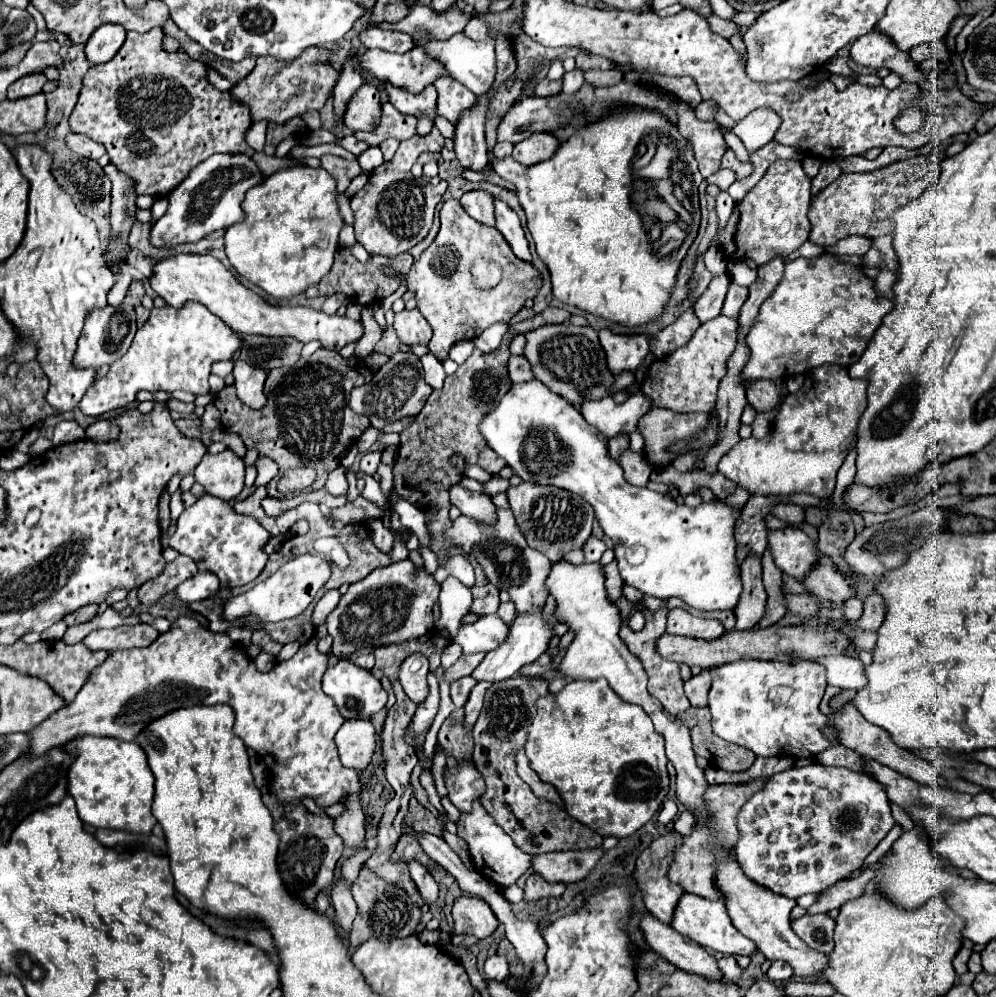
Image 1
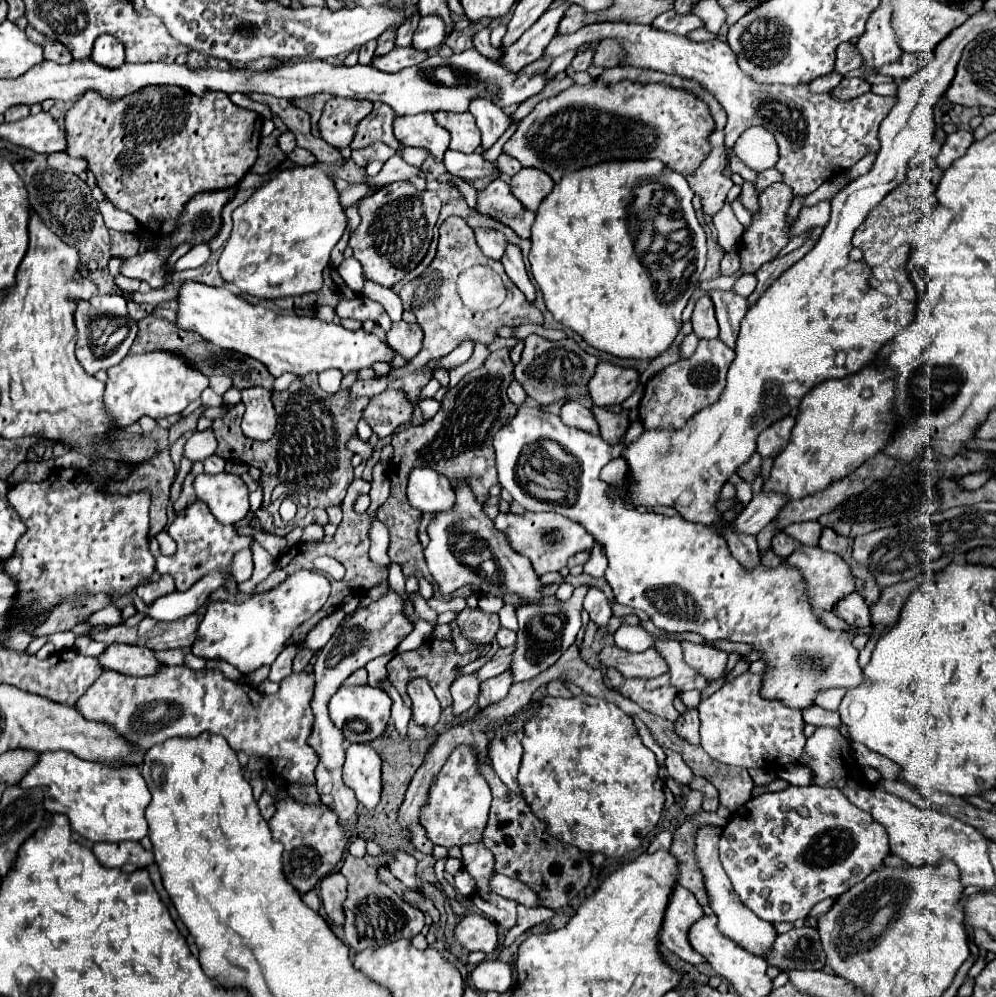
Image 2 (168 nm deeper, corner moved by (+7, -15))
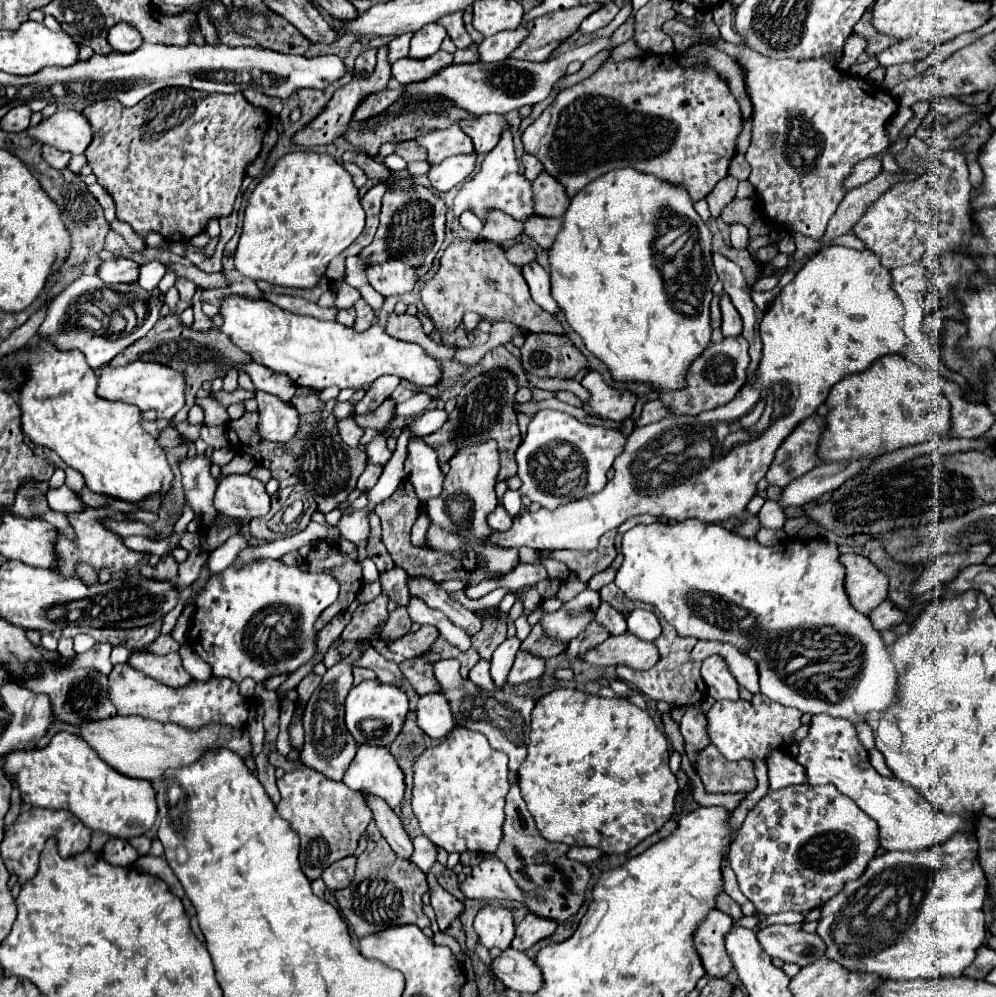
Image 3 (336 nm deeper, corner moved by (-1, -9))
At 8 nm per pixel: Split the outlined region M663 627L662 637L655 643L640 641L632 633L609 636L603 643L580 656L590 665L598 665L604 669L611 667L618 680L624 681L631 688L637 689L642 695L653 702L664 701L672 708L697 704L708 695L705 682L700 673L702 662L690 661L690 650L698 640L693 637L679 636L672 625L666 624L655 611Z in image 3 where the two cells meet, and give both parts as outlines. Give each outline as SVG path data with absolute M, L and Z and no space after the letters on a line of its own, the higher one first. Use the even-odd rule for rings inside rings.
M655 611L655 615L660 619L663 627L662 637L655 642L660 660L653 668L645 671L637 671L626 667L625 664L620 664L614 670L615 676L631 688L637 689L647 699L653 702L664 701L672 708L704 701L708 693L700 673L702 662L694 662L689 659L690 650L697 644L698 640L690 636L679 636L675 628L666 624L658 612Z
M632 633L609 636L603 643L584 653L580 659L590 665L598 665L604 669L615 670L620 664L637 671L645 671L654 667L660 660L655 643L640 641Z

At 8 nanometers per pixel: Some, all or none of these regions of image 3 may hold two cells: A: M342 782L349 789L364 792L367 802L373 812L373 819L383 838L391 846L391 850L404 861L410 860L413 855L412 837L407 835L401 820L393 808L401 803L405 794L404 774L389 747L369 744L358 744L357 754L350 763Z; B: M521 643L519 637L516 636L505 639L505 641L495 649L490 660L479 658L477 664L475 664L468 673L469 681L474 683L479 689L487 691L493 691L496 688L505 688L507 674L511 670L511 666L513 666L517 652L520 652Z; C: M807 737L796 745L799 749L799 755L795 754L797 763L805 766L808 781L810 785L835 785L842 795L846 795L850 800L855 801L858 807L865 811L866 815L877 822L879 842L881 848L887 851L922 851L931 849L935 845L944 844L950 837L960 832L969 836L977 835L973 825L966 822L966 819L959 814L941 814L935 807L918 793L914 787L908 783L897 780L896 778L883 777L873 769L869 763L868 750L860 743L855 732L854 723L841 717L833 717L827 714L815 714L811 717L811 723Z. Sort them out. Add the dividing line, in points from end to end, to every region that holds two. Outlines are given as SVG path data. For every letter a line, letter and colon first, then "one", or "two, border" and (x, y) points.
A: two, border (364, 792), (373, 794), (392, 808)
B: two, border (490, 660), (490, 677), (496, 687)
C: one

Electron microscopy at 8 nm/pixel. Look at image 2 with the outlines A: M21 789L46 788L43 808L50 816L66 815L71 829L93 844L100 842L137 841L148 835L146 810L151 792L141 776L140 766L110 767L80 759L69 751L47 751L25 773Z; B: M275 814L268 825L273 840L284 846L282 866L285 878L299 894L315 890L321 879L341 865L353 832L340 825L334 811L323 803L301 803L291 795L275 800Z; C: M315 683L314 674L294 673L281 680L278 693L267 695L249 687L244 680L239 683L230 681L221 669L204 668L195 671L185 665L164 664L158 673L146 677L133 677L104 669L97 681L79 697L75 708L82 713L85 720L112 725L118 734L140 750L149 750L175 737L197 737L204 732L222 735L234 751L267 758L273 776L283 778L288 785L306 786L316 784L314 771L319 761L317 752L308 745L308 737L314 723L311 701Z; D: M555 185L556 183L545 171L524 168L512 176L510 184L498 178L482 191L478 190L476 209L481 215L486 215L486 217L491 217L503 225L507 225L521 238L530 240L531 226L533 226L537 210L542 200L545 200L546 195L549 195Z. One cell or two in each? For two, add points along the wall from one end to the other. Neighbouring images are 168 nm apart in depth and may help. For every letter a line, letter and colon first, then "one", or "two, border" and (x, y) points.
A: one
B: one
C: one
D: two, border (510, 184), (510, 192), (535, 214)

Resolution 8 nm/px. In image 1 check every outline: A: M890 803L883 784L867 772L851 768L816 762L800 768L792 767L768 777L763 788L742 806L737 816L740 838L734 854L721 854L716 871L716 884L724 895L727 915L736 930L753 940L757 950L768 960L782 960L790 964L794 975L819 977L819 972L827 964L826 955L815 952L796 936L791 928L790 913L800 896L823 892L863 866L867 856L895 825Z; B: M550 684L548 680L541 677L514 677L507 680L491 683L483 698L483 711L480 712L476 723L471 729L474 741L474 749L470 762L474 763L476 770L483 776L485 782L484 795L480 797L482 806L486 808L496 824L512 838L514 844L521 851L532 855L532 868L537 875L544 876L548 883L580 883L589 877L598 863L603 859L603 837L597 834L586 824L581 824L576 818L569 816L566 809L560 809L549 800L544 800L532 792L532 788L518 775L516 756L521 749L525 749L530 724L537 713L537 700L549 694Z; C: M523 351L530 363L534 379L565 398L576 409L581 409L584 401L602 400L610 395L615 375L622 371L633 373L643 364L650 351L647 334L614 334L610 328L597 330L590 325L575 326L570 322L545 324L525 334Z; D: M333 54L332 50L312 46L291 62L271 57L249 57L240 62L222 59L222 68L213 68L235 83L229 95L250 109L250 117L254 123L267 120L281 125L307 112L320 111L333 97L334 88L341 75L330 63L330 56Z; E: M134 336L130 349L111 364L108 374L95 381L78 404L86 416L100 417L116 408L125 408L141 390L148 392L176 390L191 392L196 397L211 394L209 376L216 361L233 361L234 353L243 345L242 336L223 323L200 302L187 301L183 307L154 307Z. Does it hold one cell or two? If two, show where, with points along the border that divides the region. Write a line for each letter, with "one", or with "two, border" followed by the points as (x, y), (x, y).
A: two, border (734, 854), (743, 873), (754, 882), (776, 894), (796, 899)
B: two, border (600, 847), (591, 847), (584, 850), (548, 851), (532, 856)
C: two, border (597, 331), (599, 343), (605, 351), (607, 366), (614, 375)
D: two, border (257, 59), (245, 76), (235, 83)
E: one

